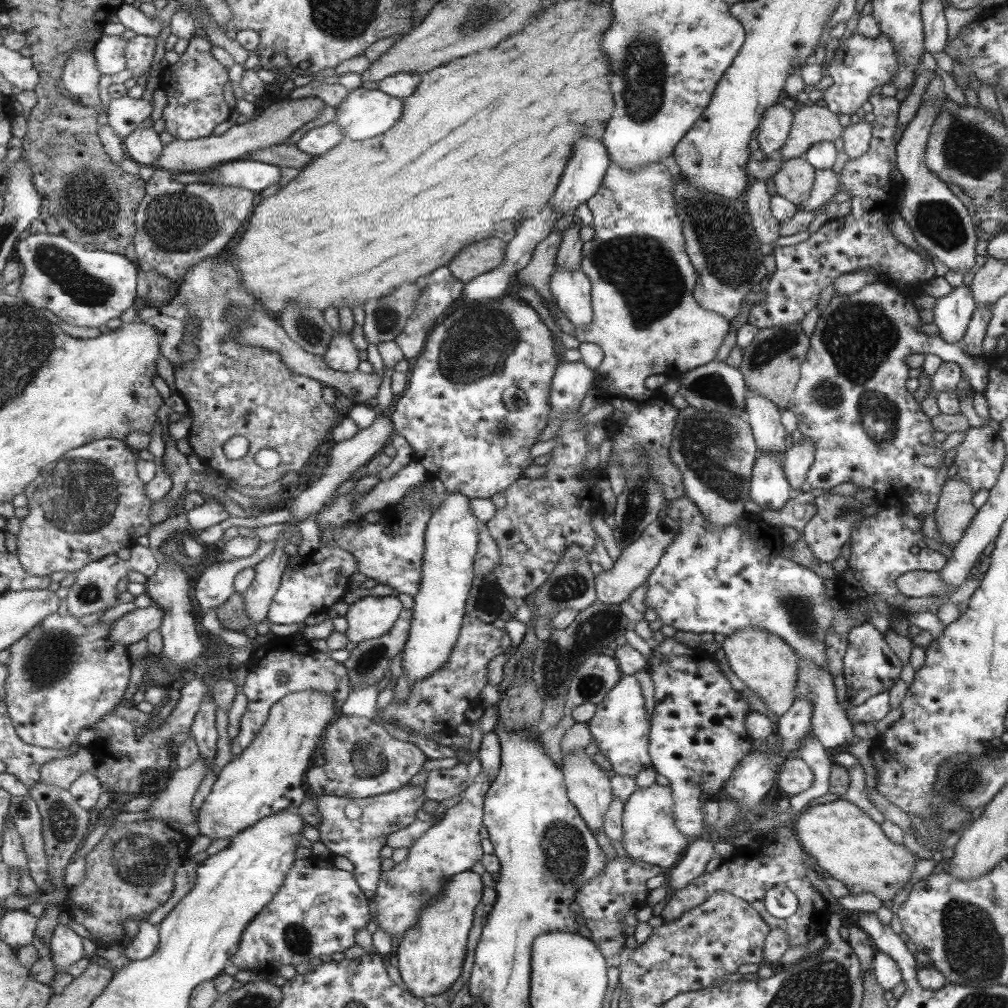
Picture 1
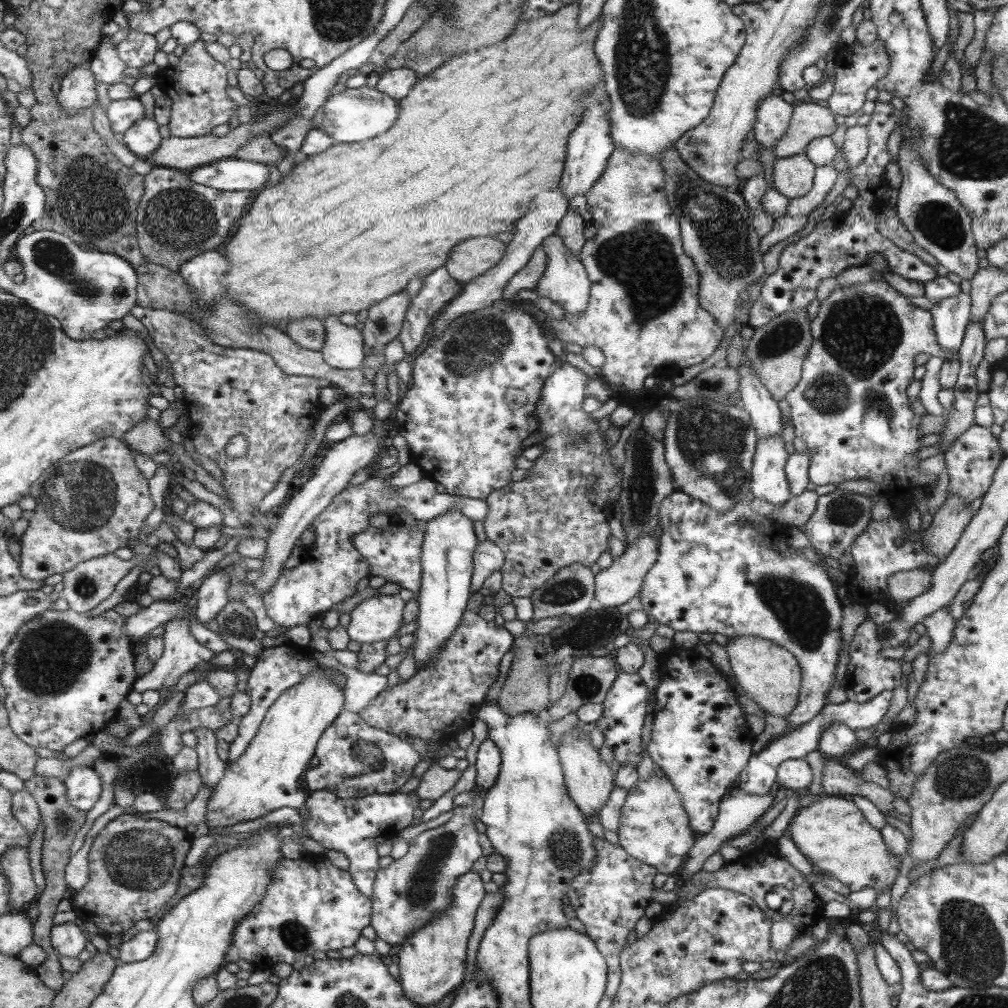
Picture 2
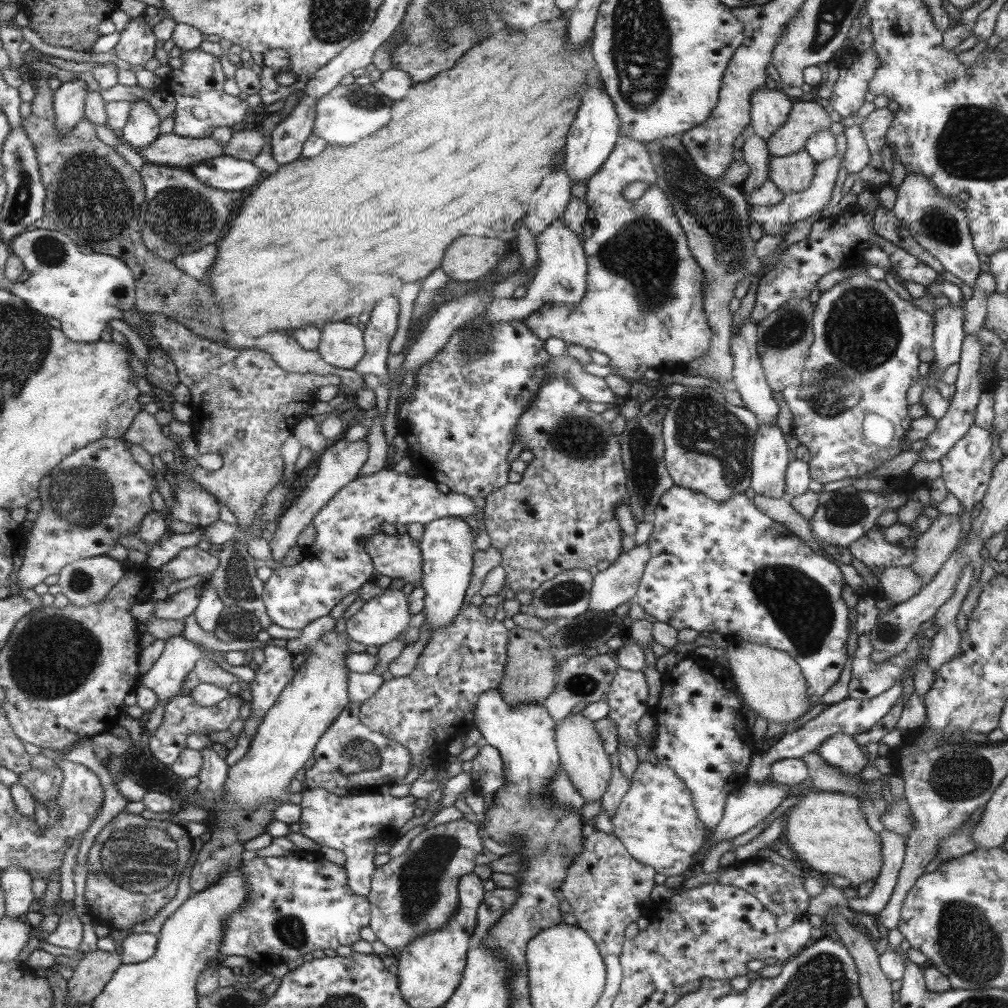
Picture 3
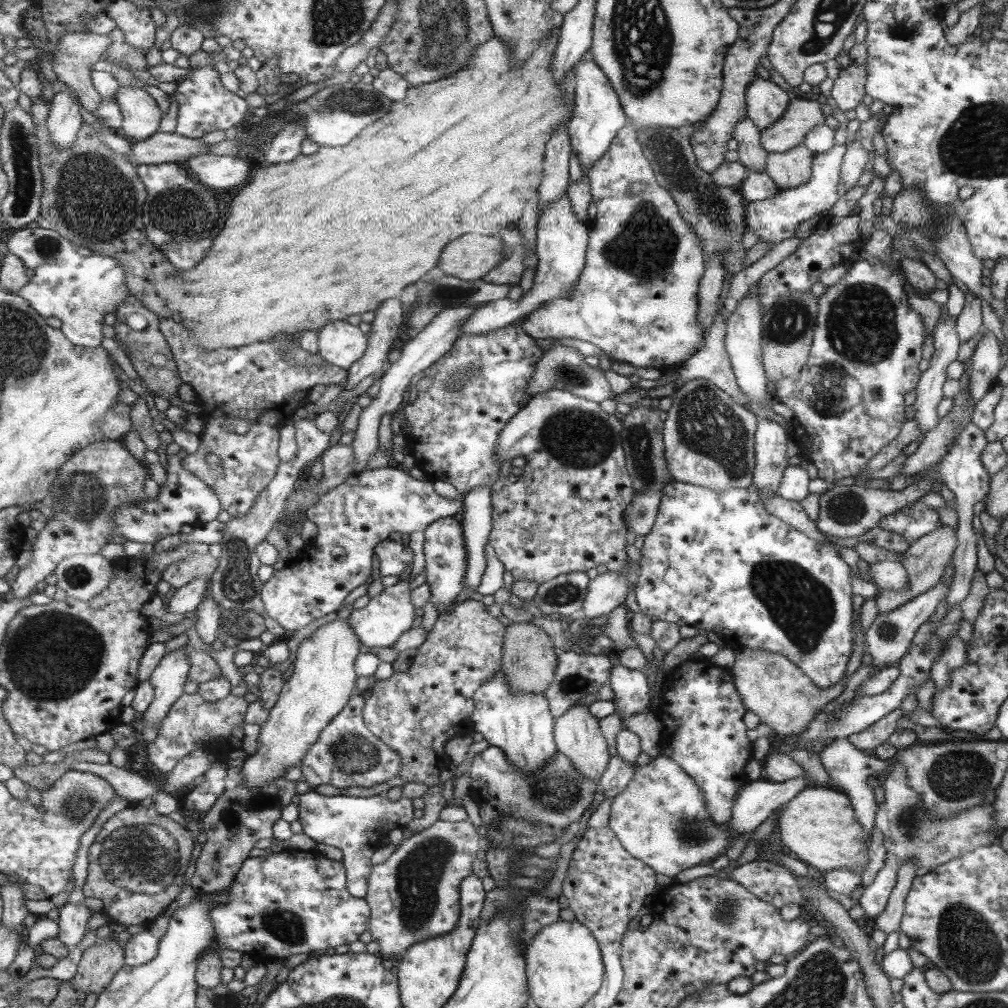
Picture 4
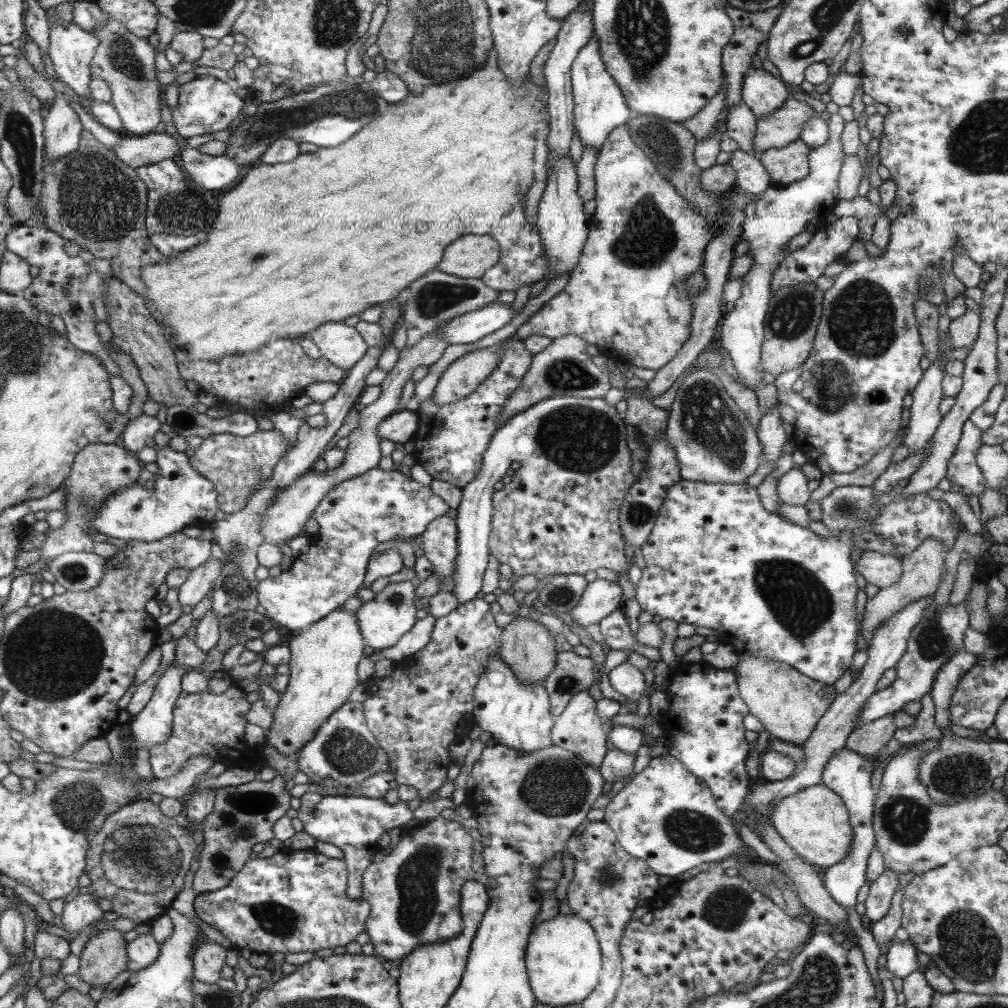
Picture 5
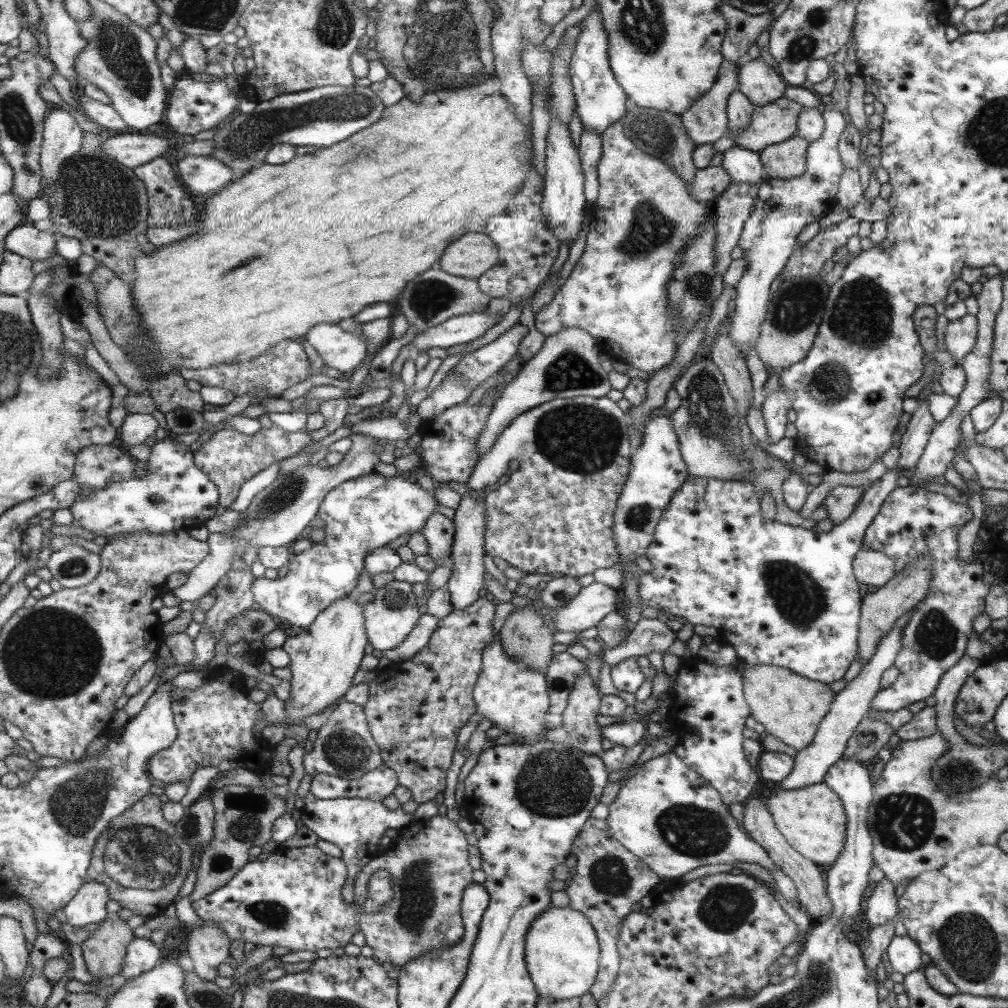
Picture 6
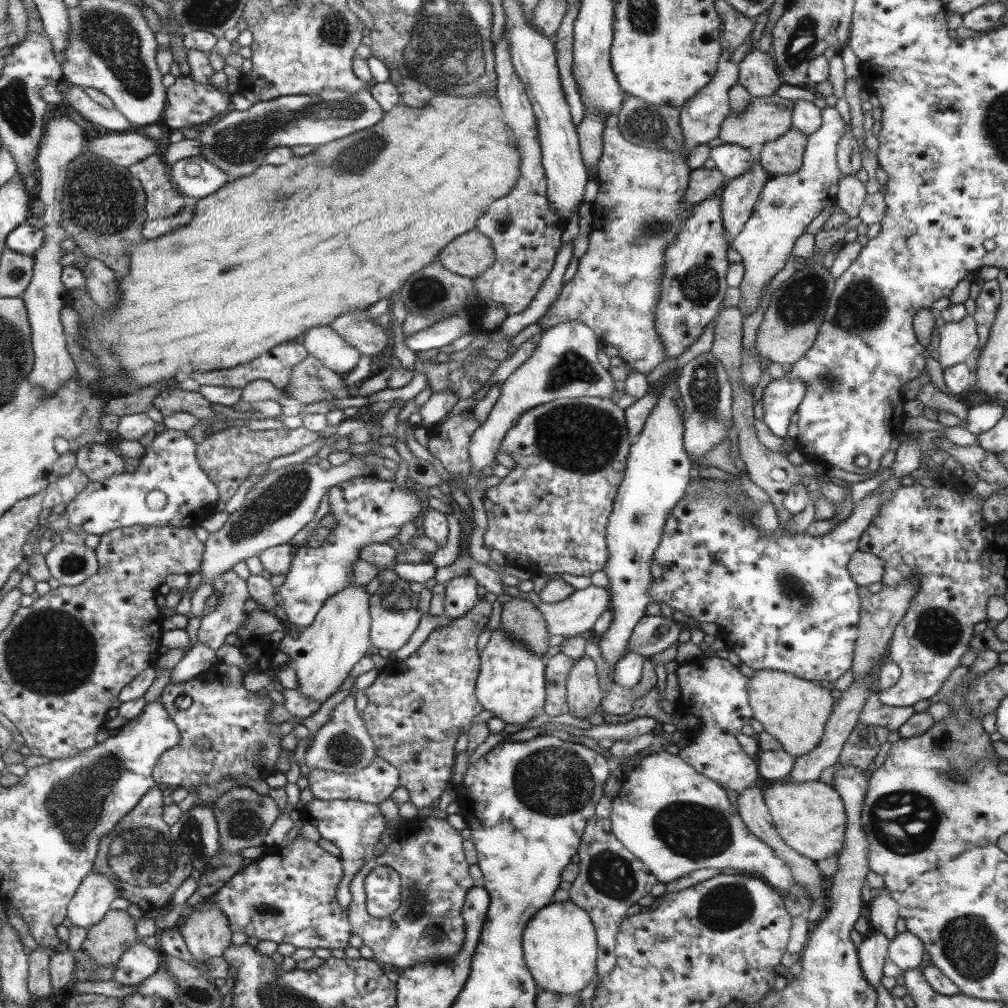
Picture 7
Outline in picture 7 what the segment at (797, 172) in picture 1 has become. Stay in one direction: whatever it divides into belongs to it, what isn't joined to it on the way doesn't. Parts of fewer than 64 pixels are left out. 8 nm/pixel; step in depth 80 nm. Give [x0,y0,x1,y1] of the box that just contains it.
[759,128,807,175]

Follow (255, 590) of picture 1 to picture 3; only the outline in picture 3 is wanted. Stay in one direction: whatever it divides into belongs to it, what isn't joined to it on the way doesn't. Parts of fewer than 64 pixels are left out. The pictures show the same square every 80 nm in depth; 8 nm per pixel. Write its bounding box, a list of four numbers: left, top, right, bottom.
[270,440,369,562]

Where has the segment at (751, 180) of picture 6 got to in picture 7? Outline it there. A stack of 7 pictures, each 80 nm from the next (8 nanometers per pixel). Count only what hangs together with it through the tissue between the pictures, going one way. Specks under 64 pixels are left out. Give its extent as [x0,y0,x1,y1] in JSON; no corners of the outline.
[709,143,753,180]

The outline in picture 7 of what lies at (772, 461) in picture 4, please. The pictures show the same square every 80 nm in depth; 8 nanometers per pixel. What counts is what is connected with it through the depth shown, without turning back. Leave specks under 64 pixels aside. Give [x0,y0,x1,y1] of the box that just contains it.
[760,371,804,438]

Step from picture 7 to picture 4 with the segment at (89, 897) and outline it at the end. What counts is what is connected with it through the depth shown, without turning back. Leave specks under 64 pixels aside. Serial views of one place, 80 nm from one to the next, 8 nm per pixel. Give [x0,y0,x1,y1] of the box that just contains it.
[56,903,93,949]

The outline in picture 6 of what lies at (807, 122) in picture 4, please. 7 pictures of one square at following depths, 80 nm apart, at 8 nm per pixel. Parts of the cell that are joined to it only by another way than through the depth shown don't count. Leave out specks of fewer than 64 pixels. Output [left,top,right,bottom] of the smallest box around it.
[727,97,804,153]

